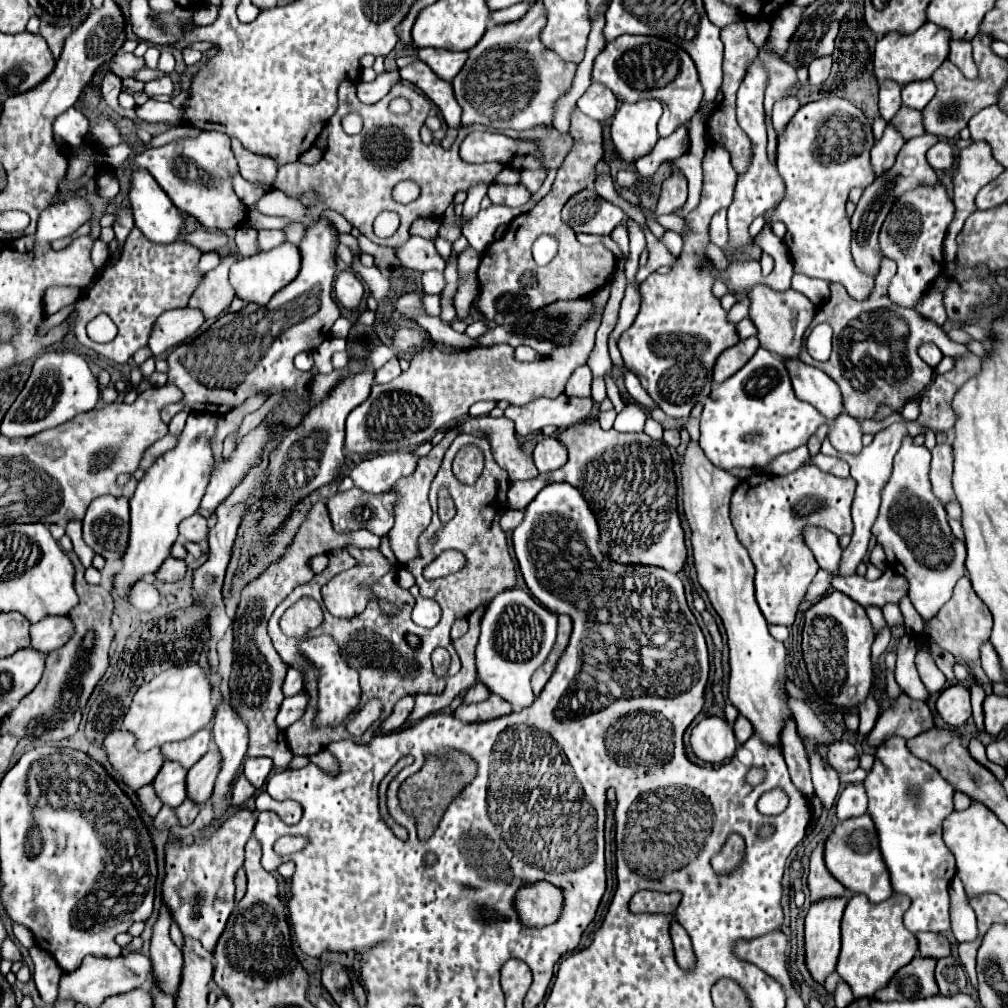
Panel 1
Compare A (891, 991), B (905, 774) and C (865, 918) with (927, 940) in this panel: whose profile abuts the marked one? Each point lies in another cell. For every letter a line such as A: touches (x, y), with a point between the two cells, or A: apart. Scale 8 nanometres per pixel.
A: touches (927, 956)
B: touches (929, 931)
C: touches (916, 943)

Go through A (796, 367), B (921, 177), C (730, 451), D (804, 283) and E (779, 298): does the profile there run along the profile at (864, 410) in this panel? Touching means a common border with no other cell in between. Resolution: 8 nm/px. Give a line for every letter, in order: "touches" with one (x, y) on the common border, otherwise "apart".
A: touches (829, 376)
B: touches (880, 267)
C: apart
D: touches (829, 297)
E: touches (811, 321)

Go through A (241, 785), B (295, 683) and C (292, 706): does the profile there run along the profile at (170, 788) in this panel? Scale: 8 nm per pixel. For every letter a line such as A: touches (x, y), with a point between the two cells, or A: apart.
A: apart
B: apart
C: apart

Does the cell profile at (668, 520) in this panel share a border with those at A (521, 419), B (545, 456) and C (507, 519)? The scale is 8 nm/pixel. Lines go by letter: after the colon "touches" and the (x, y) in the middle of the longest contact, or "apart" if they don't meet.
A: touches (574, 424)
B: touches (566, 458)
C: touches (516, 509)

